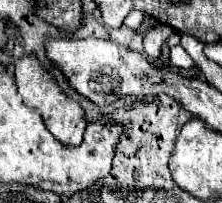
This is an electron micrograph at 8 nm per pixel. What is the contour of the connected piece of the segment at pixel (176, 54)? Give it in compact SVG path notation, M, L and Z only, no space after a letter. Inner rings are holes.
M174 46L174 48L170 50L170 66L188 70L194 68L194 62L192 62L190 54L188 54L182 46Z

